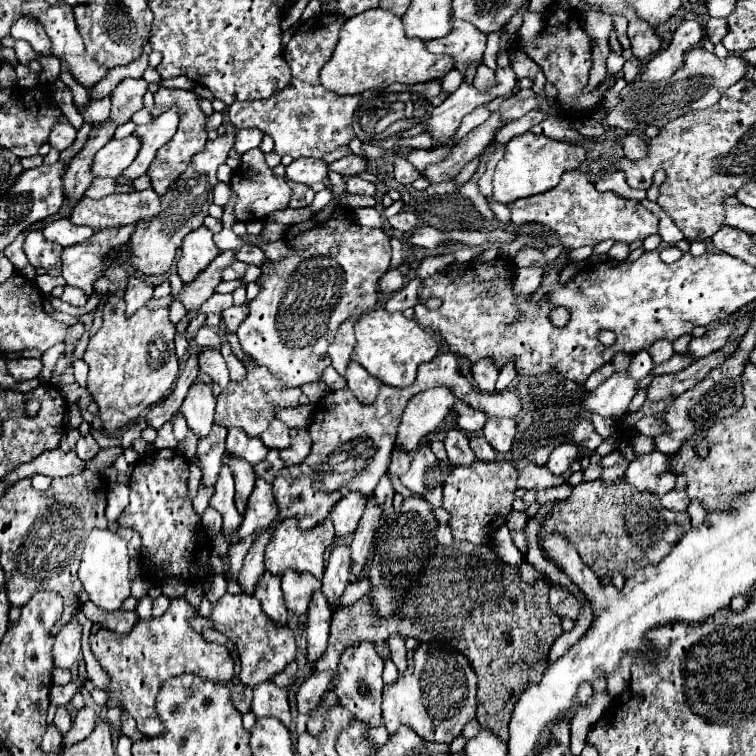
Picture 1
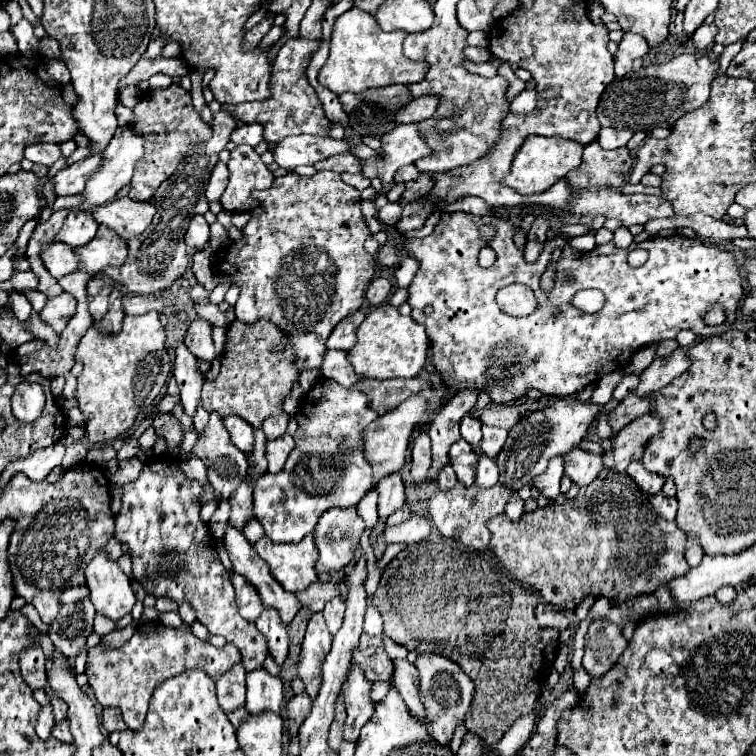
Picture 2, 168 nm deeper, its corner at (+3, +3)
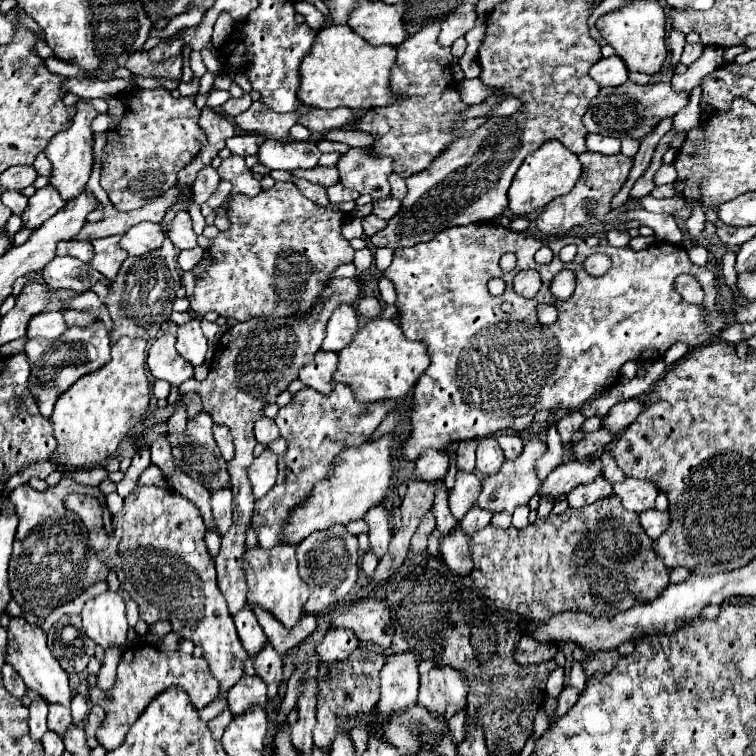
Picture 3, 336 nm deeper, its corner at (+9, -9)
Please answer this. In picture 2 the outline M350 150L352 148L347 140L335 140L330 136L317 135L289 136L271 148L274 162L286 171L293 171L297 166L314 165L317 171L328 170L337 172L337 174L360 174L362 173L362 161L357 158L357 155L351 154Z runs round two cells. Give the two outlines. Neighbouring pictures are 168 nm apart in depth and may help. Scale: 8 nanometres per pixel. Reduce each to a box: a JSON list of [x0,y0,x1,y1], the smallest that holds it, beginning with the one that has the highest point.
[[271,135,352,171],[314,152,362,174]]

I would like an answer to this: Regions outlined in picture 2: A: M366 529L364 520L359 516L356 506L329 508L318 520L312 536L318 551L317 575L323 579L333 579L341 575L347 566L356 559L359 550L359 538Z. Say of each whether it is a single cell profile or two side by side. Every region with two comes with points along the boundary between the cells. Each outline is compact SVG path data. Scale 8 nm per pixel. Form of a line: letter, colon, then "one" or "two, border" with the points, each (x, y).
A: one

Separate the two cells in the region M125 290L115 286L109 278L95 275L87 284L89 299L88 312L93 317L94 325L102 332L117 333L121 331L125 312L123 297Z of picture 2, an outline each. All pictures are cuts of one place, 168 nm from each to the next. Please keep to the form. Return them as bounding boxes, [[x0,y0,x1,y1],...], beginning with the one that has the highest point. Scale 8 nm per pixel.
[[87,275,115,321],[94,286,125,333]]

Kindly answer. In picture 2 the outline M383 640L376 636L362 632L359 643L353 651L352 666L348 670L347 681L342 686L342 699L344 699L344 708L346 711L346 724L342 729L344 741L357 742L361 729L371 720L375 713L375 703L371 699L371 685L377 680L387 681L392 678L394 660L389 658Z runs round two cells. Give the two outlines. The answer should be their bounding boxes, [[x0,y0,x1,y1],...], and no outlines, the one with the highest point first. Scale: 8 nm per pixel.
[[352,632,394,681],[341,663,375,742]]

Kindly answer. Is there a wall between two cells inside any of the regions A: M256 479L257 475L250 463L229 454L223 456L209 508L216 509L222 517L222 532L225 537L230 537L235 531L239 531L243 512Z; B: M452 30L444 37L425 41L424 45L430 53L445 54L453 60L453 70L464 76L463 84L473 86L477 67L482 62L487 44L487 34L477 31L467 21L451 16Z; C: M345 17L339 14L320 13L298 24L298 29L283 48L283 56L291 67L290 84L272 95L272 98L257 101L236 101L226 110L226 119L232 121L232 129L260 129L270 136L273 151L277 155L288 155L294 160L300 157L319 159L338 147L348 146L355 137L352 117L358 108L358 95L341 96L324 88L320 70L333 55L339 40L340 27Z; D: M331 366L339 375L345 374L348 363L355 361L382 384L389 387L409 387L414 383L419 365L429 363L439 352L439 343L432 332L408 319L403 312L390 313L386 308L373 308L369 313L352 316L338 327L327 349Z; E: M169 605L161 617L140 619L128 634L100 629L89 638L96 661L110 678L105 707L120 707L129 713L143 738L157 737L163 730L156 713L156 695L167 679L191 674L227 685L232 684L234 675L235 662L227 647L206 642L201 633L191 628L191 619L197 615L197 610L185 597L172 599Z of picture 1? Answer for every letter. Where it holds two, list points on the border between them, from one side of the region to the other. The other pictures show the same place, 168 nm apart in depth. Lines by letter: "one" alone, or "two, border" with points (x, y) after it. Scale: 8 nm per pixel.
A: two, border (222, 464), (231, 473), (234, 484), (234, 504), (242, 514)
B: one
C: one
D: two, border (359, 316), (353, 326), (356, 344), (350, 354), (351, 360)
E: one

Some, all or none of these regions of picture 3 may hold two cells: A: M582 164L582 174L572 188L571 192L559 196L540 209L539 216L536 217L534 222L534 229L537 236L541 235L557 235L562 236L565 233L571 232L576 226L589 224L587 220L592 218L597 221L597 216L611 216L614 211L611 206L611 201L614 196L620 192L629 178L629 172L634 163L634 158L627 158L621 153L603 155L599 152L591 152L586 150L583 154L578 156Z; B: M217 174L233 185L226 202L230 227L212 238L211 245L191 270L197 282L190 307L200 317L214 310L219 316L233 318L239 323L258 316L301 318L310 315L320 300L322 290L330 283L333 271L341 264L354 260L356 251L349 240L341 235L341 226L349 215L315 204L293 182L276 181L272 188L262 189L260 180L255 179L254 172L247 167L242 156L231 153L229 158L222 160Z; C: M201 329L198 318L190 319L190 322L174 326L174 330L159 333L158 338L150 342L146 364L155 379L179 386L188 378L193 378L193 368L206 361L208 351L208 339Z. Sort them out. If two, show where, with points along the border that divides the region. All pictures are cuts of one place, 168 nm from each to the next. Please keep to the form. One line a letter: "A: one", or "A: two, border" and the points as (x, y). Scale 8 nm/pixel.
A: one
B: two, border (262, 189), (253, 197), (242, 193), (236, 193), (231, 196)
C: two, border (174, 329), (176, 351), (194, 366)

